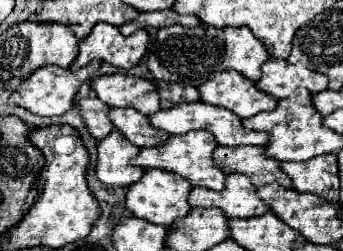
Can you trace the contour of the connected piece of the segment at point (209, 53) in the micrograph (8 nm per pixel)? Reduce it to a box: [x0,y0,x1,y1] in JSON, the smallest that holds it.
[147,26,269,86]

